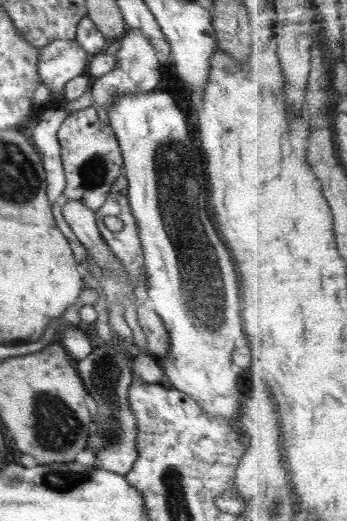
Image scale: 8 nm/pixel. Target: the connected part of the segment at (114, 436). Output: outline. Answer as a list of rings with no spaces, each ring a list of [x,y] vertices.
[[[112,330],[110,333],[111,345],[106,344],[105,339],[96,339],[92,351],[84,359],[75,361],[74,365],[92,408],[93,424],[97,428],[97,433],[101,433],[108,442],[101,450],[93,453],[93,466],[97,470],[107,470],[125,477],[137,459],[134,445],[135,418],[127,404],[128,388],[133,376],[129,365],[130,356],[124,350],[125,346],[120,345],[122,338]]]

